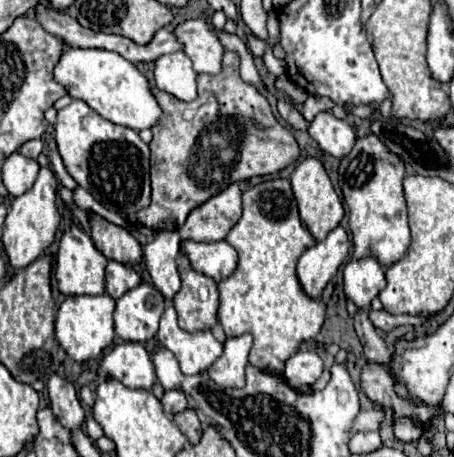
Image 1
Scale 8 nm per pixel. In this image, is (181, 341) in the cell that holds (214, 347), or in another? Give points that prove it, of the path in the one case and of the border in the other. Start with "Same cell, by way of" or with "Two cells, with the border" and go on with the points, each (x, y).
Same cell, by way of (197, 341)

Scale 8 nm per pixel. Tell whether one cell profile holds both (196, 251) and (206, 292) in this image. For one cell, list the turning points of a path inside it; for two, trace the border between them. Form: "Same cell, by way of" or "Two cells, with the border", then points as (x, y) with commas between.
Two cells, with the border (181, 250), (187, 255), (195, 272), (205, 274), (205, 276), (213, 278), (218, 283)

